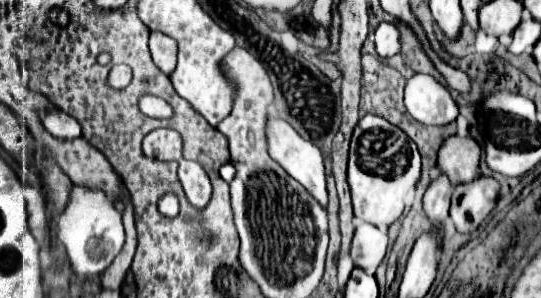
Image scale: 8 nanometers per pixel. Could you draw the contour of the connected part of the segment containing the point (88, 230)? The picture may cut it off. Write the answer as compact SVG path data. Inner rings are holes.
M72 184L66 208L58 218L58 240L66 248L74 272L80 278L100 278L124 246L122 212L116 210L114 198L100 188L86 188Z

